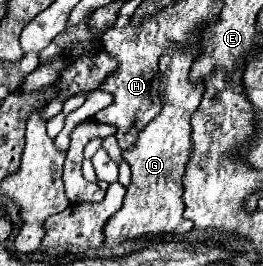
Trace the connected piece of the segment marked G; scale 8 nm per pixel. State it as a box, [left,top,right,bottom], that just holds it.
[104,53,204,243]

